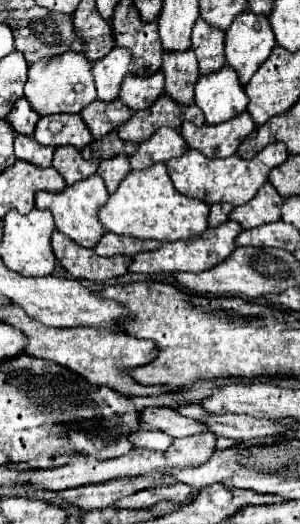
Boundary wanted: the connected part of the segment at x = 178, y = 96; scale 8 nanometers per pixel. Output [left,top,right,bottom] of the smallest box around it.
[161,49,199,105]

